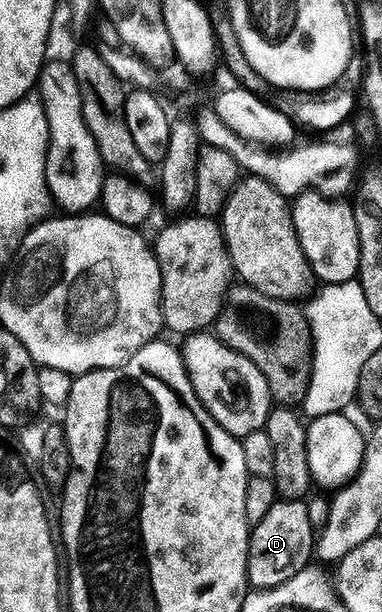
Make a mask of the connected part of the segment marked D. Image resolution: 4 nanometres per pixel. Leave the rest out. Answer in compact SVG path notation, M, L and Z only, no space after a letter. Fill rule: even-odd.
M278 499L270 512L263 517L262 523L251 526L248 538L248 583L253 590L272 589L290 579L298 571L309 568L314 557L314 528L310 523L310 511L307 500L285 501Z

